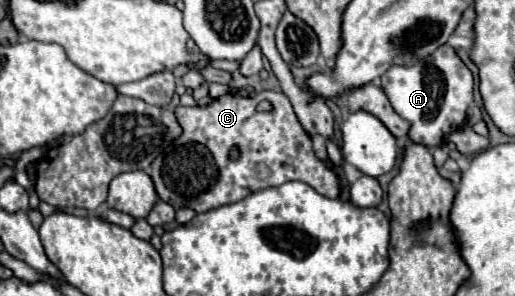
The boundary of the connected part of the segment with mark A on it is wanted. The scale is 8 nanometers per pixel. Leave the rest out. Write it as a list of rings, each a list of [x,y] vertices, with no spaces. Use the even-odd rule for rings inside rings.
[[[440,46],[432,56],[414,66],[394,66],[380,78],[392,108],[410,122],[410,136],[414,142],[438,146],[458,130],[456,120],[466,122],[466,112],[474,102],[474,76],[460,60],[452,46]]]

